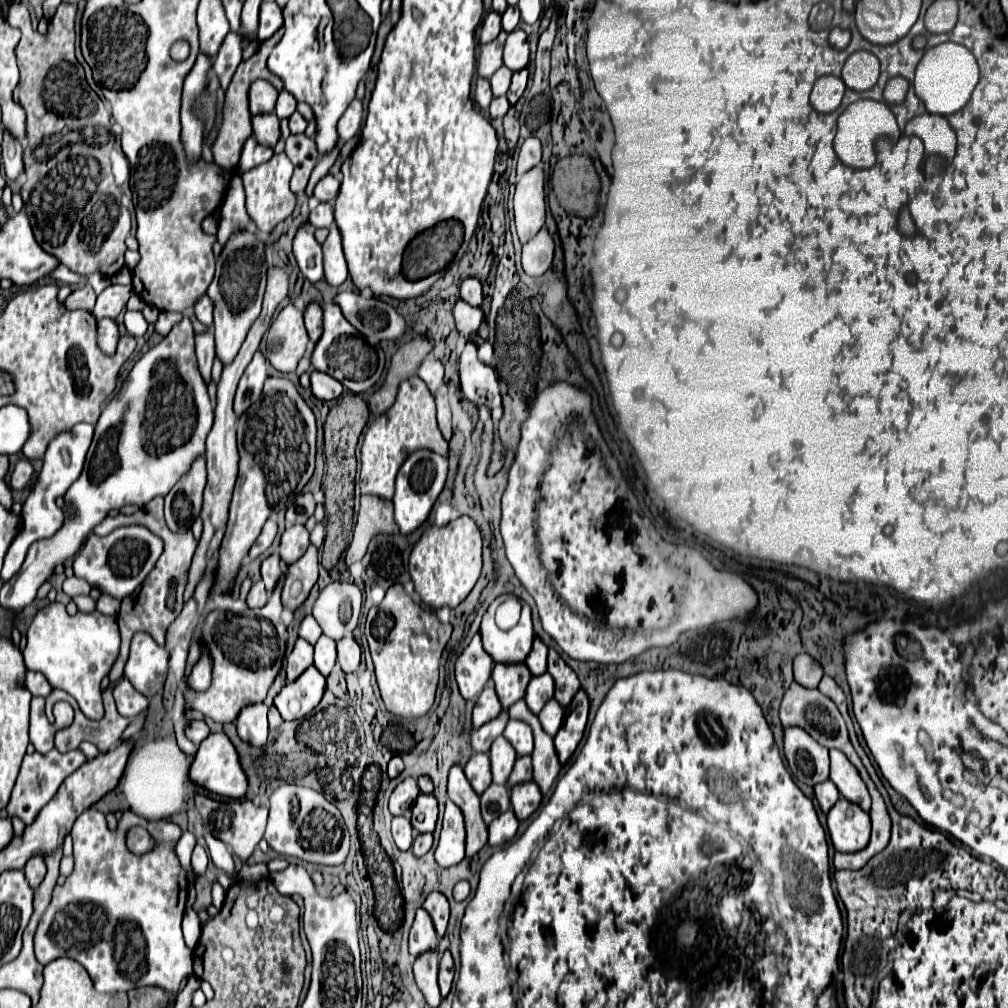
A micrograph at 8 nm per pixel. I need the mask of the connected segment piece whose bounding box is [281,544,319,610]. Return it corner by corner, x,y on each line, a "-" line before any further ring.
311,544
307,552
297,562
293,562
287,570
283,596
281,596
285,608
295,610
305,602
305,598
309,596
311,588
317,582
317,566
319,566
317,548

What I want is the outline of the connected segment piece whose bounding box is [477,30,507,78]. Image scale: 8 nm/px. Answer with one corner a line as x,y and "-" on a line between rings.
501,30
501,34
489,42
489,44
483,44
481,46
481,52
479,52
479,64
477,64
477,72
479,76
483,78
491,78
501,66
503,66
503,44
505,44
505,38
507,38
507,32

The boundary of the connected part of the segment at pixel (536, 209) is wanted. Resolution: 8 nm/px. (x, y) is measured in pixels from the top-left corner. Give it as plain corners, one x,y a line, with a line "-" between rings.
535,166
531,172
525,172
519,182
517,182
517,190
515,190
515,224
517,224
517,234
521,244
525,244
527,240
531,240
545,224
545,172
543,166

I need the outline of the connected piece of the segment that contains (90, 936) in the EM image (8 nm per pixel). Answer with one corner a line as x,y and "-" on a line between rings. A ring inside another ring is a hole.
95,808
83,812
71,830
75,868
63,886
55,886
51,902
43,912
35,932
35,958
47,964
55,958
67,956
87,968
97,992
119,992
139,986
159,986
169,996
179,992
181,980
193,972
193,952
185,946
181,934
181,920
186,909
187,882
179,860
175,858
173,842
181,830
169,820
145,820
129,810
123,812
117,828
110,830
105,824
105,814
-
131,826
145,828
157,840
157,848
143,856
133,856
125,848
125,832

